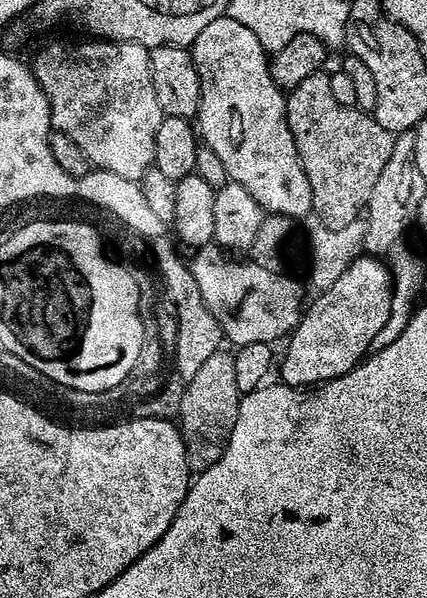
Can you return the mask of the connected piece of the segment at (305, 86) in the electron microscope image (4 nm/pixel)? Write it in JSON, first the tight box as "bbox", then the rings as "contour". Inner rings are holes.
{"bbox":[284,70,396,230],"contour":[[[321,70],[298,82],[284,101],[288,129],[312,191],[312,212],[334,230],[361,219],[368,199],[394,150],[396,136],[382,130],[376,117],[358,107],[342,106],[330,90],[330,75]]]}

